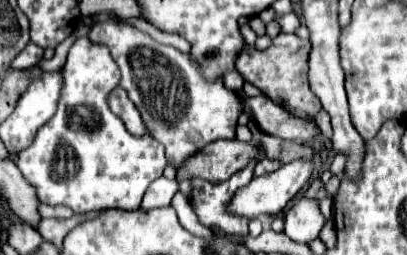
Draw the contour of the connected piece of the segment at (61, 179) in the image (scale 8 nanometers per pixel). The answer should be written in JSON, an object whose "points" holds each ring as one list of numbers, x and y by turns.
{"points":[[81,37,73,43,67,55,67,63,61,69,63,73,63,89,57,101,55,115,37,131,31,147,23,149,17,157,17,167,23,177,37,187,41,203,47,205,67,205,75,213,89,213,109,207,119,209,139,209,141,199,157,177,163,175,167,165,165,149,151,135,135,137,131,135,123,121,111,113,107,105,109,93,119,85,119,67,111,63,109,49,105,45,95,45,87,37]]}

